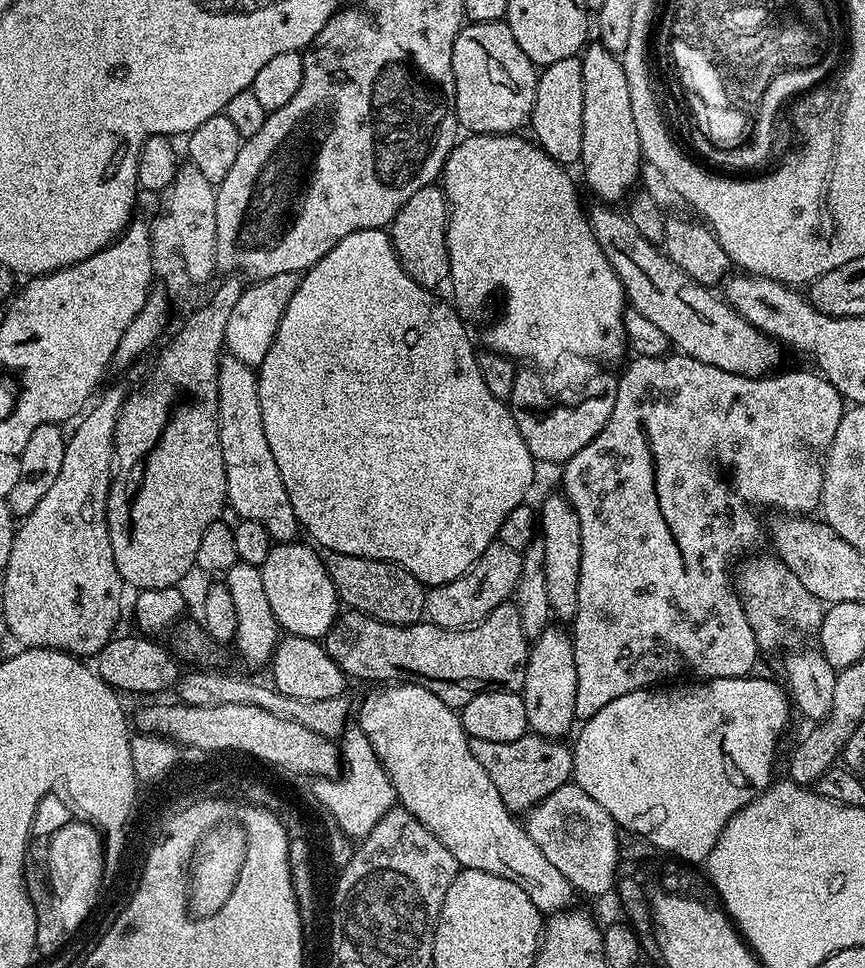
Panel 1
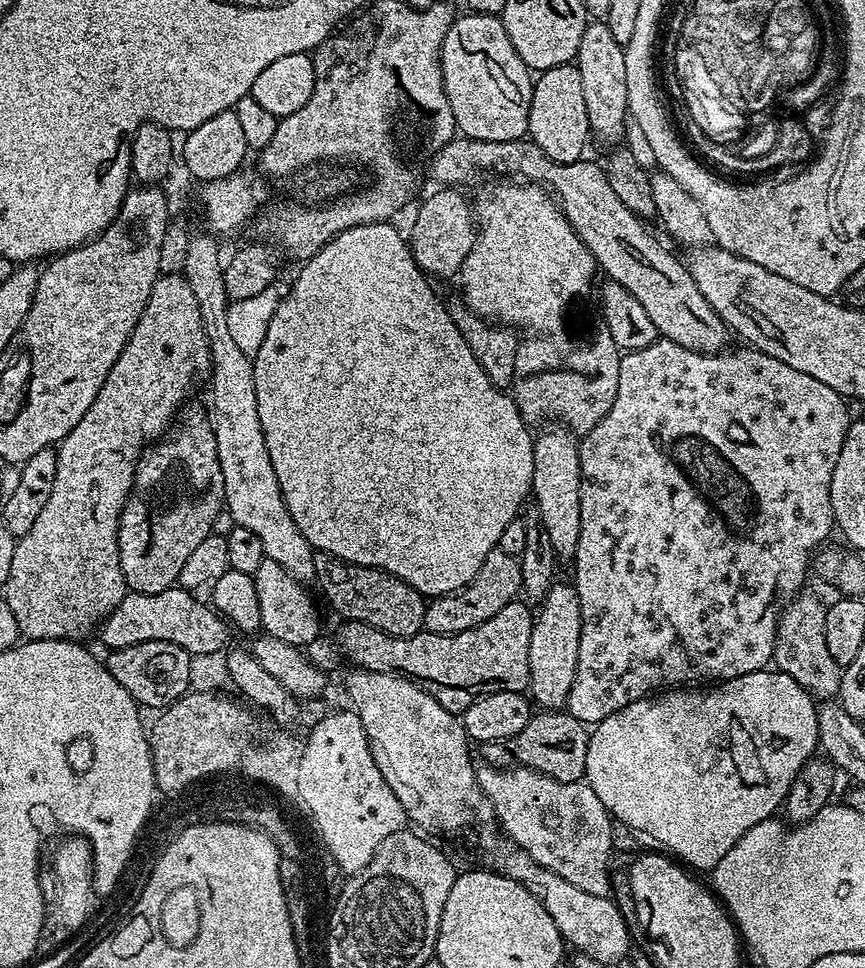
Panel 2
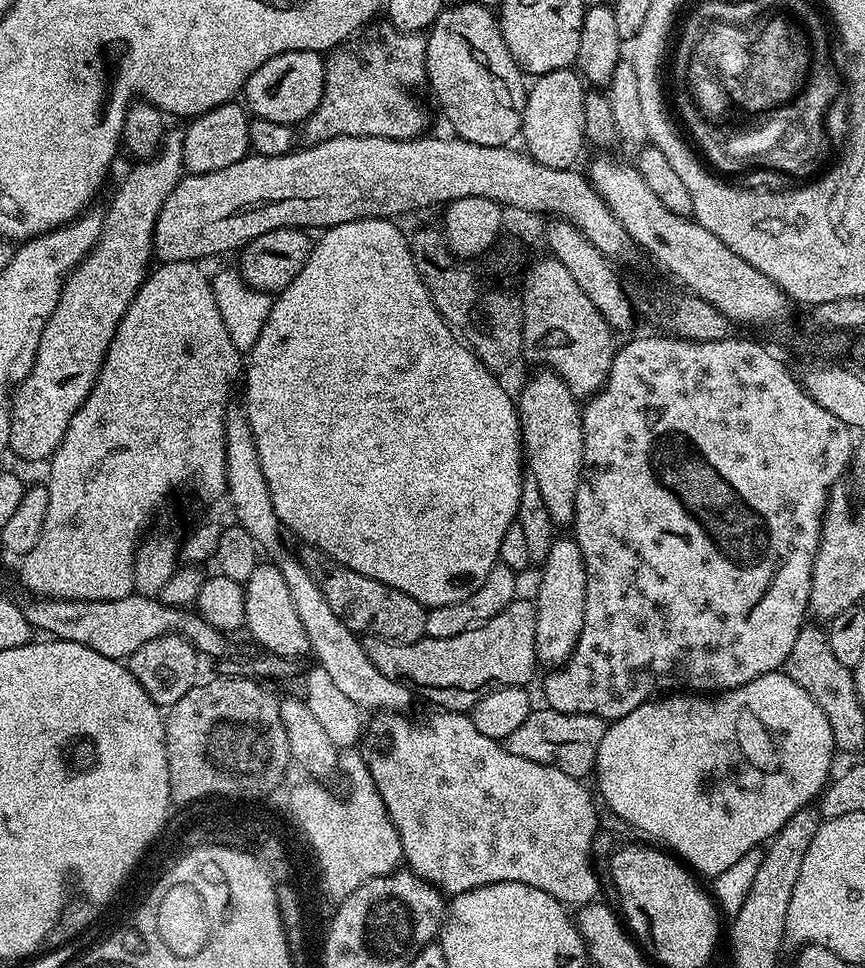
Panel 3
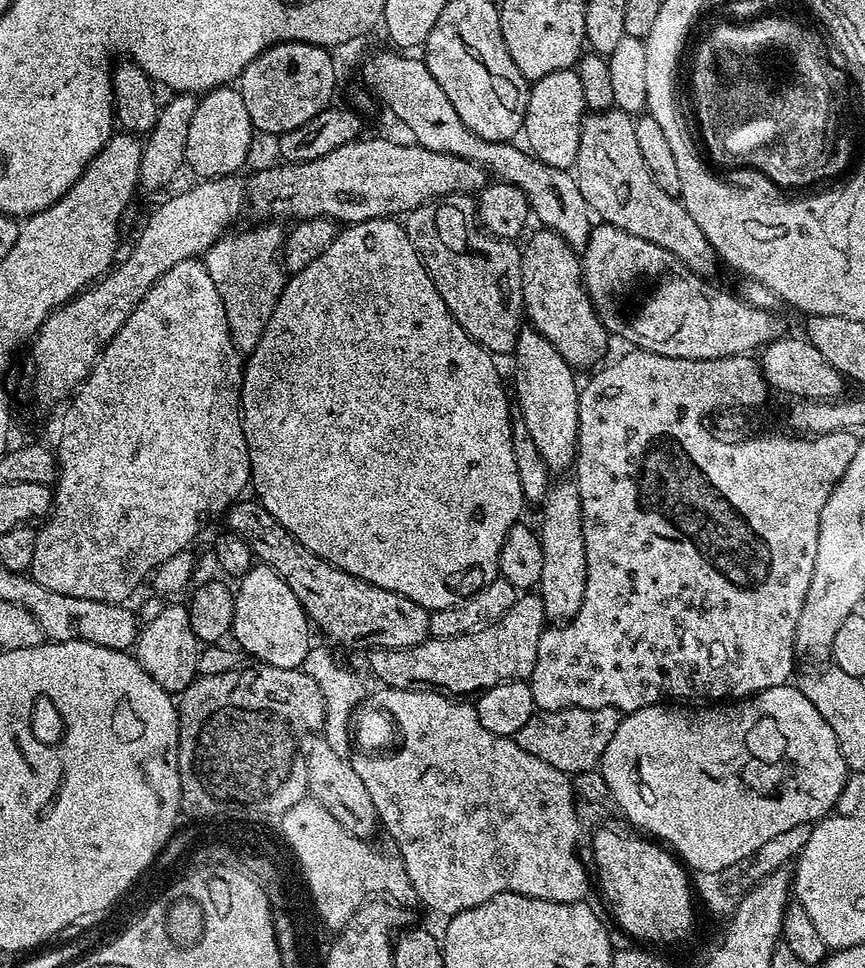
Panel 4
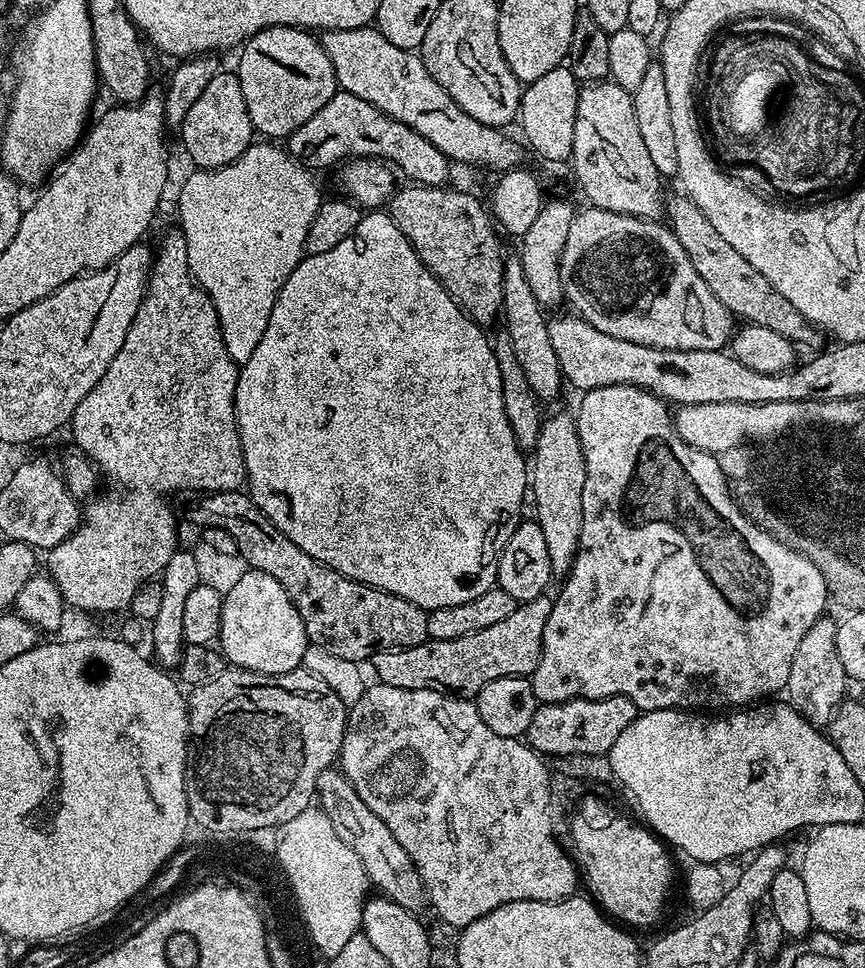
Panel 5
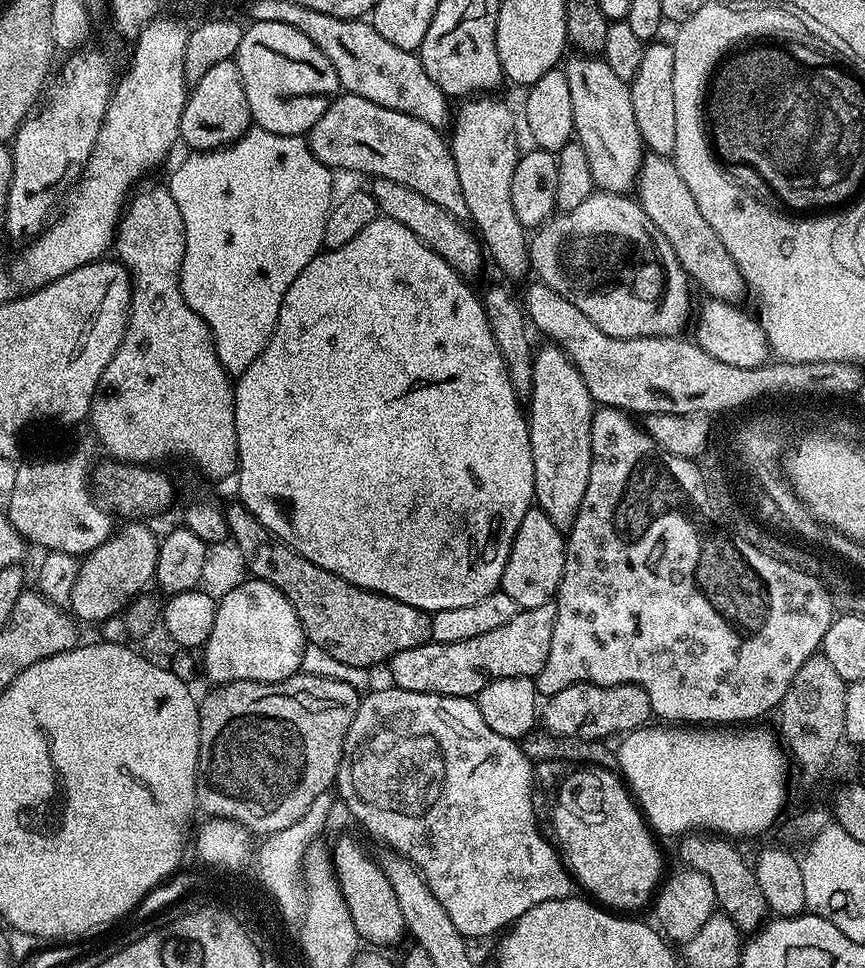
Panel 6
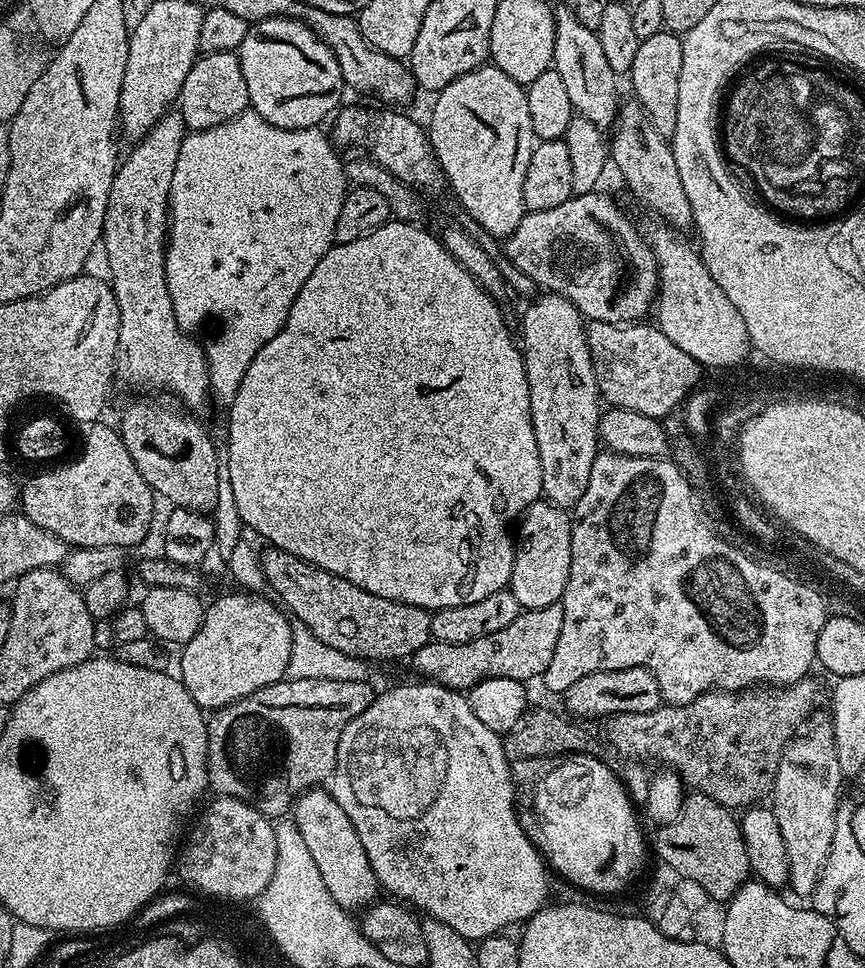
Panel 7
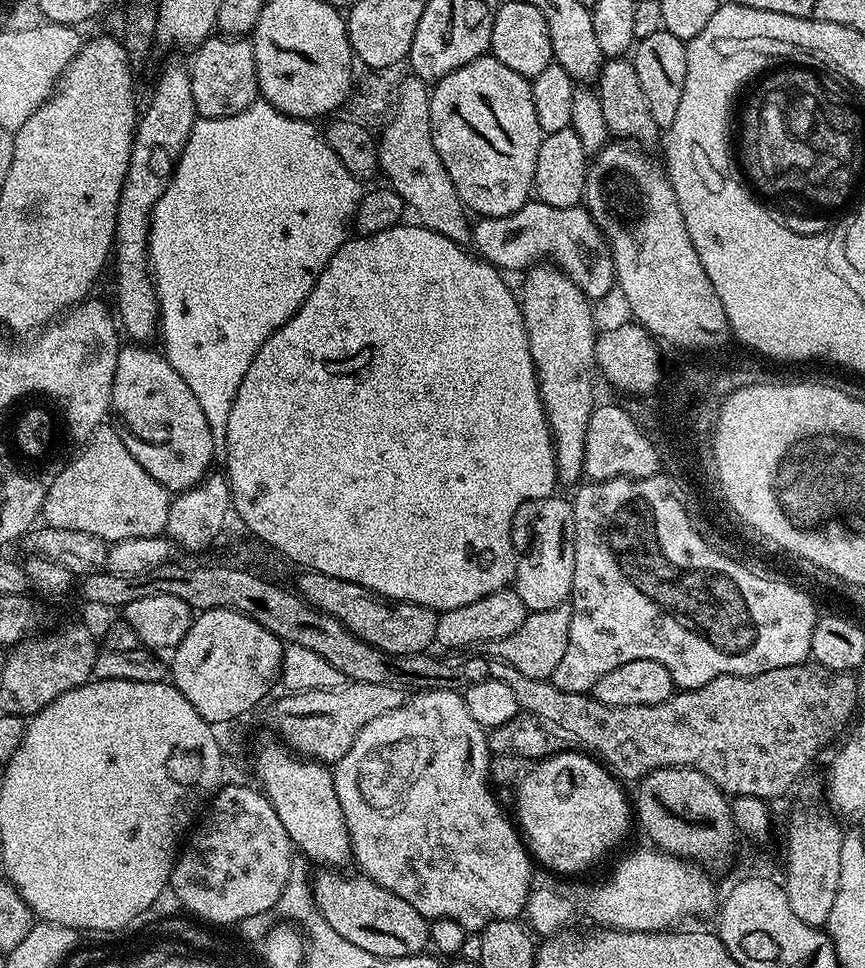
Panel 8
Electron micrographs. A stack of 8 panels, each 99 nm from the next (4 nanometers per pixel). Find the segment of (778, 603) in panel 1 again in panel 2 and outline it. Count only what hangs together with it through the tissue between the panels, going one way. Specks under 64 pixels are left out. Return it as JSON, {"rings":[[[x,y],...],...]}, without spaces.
{"rings":[[[804,592],[782,608],[776,621],[776,641],[771,663],[779,671],[790,674],[790,678],[794,678],[794,682],[802,685],[813,698],[836,698],[840,695],[842,666],[834,662],[830,649],[826,647],[827,613],[825,601]]]}

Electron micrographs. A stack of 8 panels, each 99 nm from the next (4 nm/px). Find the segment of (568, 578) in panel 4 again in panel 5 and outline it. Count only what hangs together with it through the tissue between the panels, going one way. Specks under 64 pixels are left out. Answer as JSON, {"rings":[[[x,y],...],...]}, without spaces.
{"rings":[[[556,412],[541,423],[538,442],[530,460],[530,500],[536,503],[534,518],[546,537],[553,577],[567,574],[576,557],[582,534],[582,490],[585,486],[586,462],[575,419],[569,413],[567,416],[564,412]]]}

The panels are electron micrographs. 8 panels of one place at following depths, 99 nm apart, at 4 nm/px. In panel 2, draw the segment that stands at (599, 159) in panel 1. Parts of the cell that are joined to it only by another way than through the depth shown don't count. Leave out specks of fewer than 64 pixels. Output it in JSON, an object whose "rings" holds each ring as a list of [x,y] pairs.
{"rings":[[[590,22],[584,28],[574,61],[578,74],[582,74],[582,91],[586,94],[586,114],[592,127],[591,135],[595,139],[597,136],[598,139],[605,140],[608,146],[623,141],[630,120],[624,49],[625,45],[619,44],[614,34],[610,34],[607,22]]]}

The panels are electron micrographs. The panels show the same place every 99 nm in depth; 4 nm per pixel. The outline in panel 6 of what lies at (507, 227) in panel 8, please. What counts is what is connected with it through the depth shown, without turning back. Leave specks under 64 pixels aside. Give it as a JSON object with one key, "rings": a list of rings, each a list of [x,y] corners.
{"rings":[[[596,190],[578,202],[574,210],[553,215],[547,224],[540,225],[531,233],[528,258],[531,271],[540,275],[539,283],[550,286],[562,294],[562,298],[574,302],[574,306],[578,306],[578,310],[582,310],[582,314],[602,330],[602,334],[610,334],[610,338],[680,336],[687,324],[689,327],[694,312],[692,296],[688,293],[689,278],[670,242],[662,238],[662,230],[646,218],[631,195]]]}

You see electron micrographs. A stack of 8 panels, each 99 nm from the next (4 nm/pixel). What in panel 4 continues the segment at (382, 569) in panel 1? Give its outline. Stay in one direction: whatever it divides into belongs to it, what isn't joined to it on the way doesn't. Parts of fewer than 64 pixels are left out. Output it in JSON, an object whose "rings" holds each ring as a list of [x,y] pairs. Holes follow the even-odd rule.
{"rings":[[[241,498],[227,509],[227,531],[233,532],[250,546],[253,557],[265,564],[290,590],[313,625],[316,624],[336,644],[344,648],[409,648],[429,639],[429,609],[402,598],[382,586],[374,586],[354,574],[346,574],[329,560],[318,558],[298,542],[252,498]],[[249,499],[249,500],[248,500]]]}

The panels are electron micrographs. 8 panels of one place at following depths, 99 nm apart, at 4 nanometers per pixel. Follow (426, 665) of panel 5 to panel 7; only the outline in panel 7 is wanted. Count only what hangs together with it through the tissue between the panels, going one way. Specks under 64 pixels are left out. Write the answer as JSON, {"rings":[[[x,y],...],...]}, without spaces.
{"rings":[[[560,603],[521,610],[518,618],[506,626],[506,630],[497,630],[494,634],[486,634],[486,638],[474,638],[474,642],[438,642],[431,639],[422,650],[410,657],[413,664],[421,672],[425,681],[440,684],[444,688],[469,690],[486,679],[510,678],[523,682],[543,677],[546,666],[550,666],[550,658],[554,658],[554,650],[558,647],[558,634],[562,634],[562,606]]]}

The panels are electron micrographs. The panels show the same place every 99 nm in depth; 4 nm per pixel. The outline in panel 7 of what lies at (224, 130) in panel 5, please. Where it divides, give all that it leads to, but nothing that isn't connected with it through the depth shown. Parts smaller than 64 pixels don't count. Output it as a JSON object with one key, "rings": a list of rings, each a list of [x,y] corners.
{"rings":[[[206,52],[194,62],[190,74],[186,74],[186,82],[182,82],[178,111],[189,129],[201,132],[214,126],[222,126],[230,122],[238,114],[249,111],[246,78],[242,78],[242,66],[236,52]]]}

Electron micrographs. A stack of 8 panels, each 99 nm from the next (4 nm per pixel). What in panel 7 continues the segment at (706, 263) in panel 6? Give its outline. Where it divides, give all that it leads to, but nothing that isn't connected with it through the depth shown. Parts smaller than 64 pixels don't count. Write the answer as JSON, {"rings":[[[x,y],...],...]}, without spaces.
{"rings":[[[635,98],[621,103],[616,109],[616,122],[610,129],[610,160],[620,171],[629,190],[641,200],[648,208],[653,208],[661,216],[663,223],[673,230],[691,229],[693,227],[690,198],[686,198],[686,189],[682,186],[682,177],[678,175],[678,162],[674,162],[674,150],[669,137],[658,134],[654,122],[646,114],[646,110]]]}

